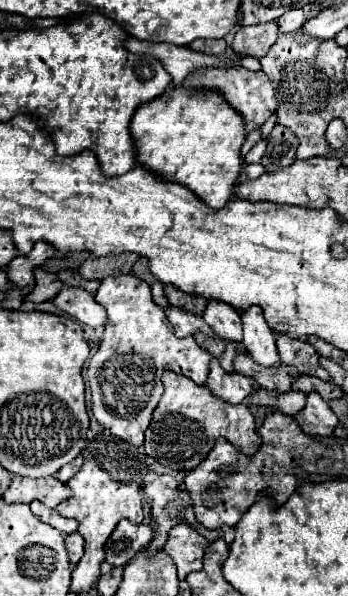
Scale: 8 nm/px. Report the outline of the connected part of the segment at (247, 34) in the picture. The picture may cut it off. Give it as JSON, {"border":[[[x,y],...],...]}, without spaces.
{"border":[[[272,20],[268,24],[254,24],[254,26],[240,26],[234,34],[232,50],[240,54],[248,54],[254,58],[262,58],[268,54],[270,46],[278,38],[278,24]]]}

